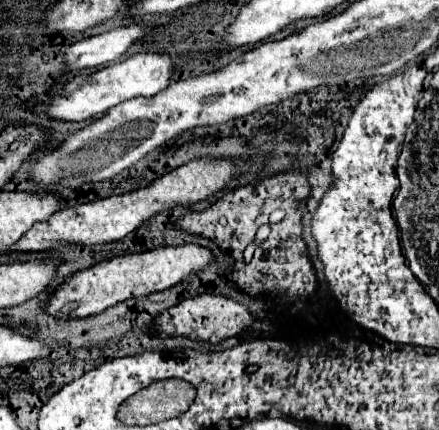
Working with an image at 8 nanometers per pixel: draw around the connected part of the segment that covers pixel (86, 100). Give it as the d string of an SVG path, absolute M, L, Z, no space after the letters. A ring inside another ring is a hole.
M135 54L119 64L107 66L97 70L95 74L89 76L75 76L63 90L63 94L57 94L47 110L49 116L53 118L63 118L63 120L85 120L91 116L97 116L101 112L107 112L119 102L125 102L129 98L137 96L155 96L163 88L171 84L171 78L175 76L177 66L171 56L165 54Z

